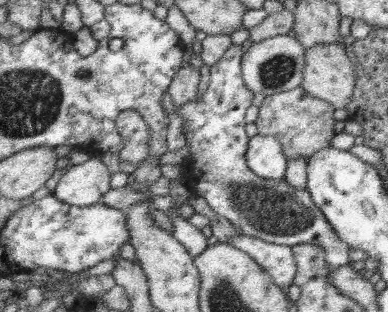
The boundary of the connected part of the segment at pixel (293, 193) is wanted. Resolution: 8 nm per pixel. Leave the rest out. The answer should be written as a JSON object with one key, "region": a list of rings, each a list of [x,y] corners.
{"region":[[[232,45],[225,57],[218,61],[218,65],[209,66],[212,69],[210,87],[206,95],[202,95],[202,100],[194,100],[189,103],[187,110],[181,113],[183,125],[185,125],[185,139],[191,154],[185,161],[188,172],[185,175],[188,189],[205,199],[207,205],[218,215],[225,217],[232,225],[241,227],[241,234],[253,235],[269,241],[294,247],[301,243],[318,244],[325,249],[326,259],[331,267],[344,267],[351,265],[350,251],[352,247],[346,240],[343,240],[338,232],[330,225],[325,213],[314,203],[313,196],[308,188],[297,188],[286,179],[266,179],[258,176],[250,169],[247,163],[247,153],[251,137],[246,126],[246,113],[248,107],[252,107],[254,92],[246,86],[244,80],[244,61],[242,45]]]}

